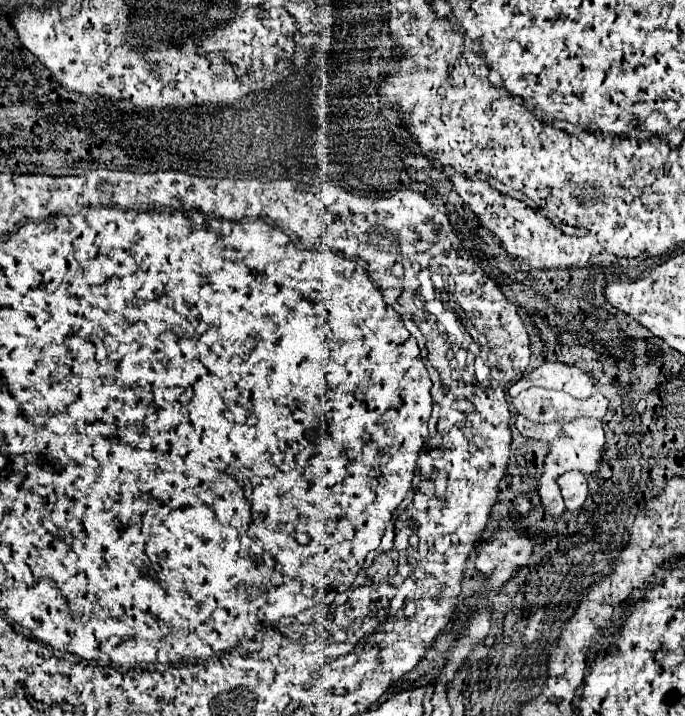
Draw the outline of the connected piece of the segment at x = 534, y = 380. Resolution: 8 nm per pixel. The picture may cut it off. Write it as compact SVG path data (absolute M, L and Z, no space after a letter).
M544 362L530 374L522 376L518 382L514 382L508 390L510 396L518 396L524 388L530 386L542 386L552 390L564 390L570 396L590 396L594 392L594 382L588 374L584 374L580 368L562 364L562 362Z

